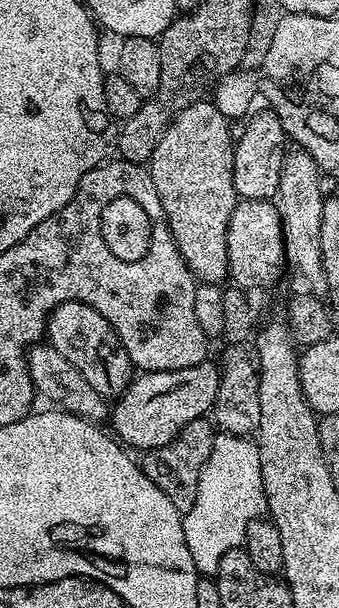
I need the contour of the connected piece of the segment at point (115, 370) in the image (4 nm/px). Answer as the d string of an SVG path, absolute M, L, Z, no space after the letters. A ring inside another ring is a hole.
M67 301L62 303L48 317L48 327L46 330L47 344L57 349L98 391L105 399L118 399L128 390L128 384L132 382L134 376L134 366L126 347L118 339L114 327L105 319L101 313L94 311L86 303L77 301Z

